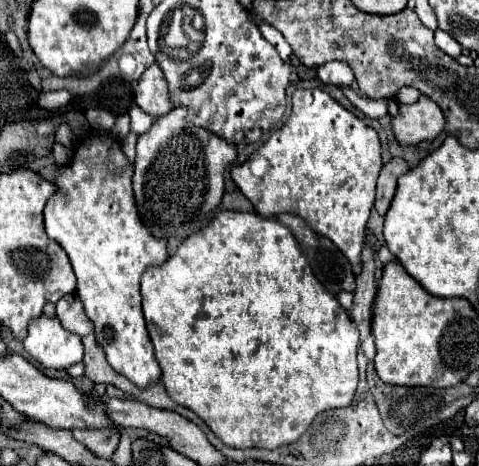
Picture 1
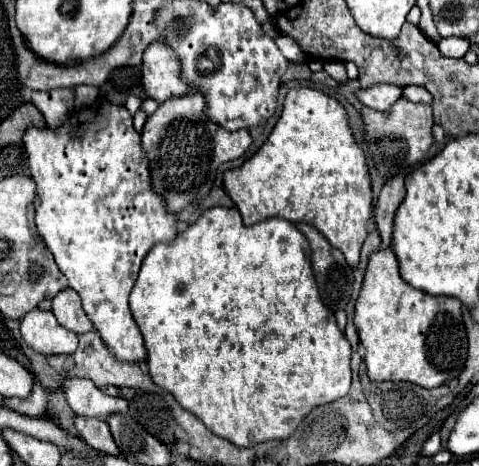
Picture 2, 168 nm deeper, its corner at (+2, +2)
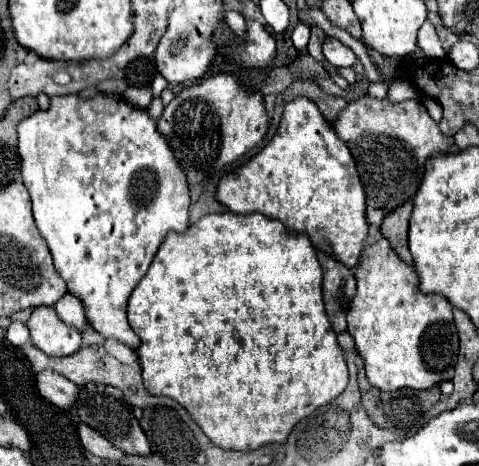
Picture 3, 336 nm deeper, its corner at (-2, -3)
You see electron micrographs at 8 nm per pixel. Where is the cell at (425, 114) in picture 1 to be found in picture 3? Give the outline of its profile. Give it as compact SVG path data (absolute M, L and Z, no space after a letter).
M362 96L358 100L350 102L336 116L336 122L332 124L332 128L348 144L348 148L354 156L354 162L356 162L356 168L358 168L358 174L360 174L360 180L362 180L362 186L366 192L366 220L370 226L376 226L376 228L380 228L382 220L394 208L412 200L412 196L418 192L420 182L424 178L426 160L430 156L444 154L454 144L452 138L448 138L440 132L438 124L430 118L428 110L424 108L424 104L420 100L404 100L404 102L394 104L390 100L376 100L372 96Z

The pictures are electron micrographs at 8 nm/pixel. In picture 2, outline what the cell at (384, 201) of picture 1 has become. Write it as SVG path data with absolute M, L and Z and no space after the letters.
M394 175L394 179L388 179L378 195L376 201L376 211L374 211L374 219L382 237L384 247L390 245L390 233L392 233L392 221L394 221L394 213L398 209L398 205L402 203L406 195L404 189L404 177L402 175Z

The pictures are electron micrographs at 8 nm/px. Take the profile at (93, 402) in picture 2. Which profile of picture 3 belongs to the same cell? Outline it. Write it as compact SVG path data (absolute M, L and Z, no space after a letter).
M42 370L36 374L36 388L42 398L52 402L58 408L70 410L78 396L78 386L60 376L54 370Z

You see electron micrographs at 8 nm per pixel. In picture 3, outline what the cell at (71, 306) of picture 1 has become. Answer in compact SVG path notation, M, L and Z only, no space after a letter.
M64 294L56 304L54 304L54 310L56 314L60 316L62 322L78 328L82 332L82 328L86 326L86 316L84 316L84 308L82 308L82 302L74 300L72 294Z

